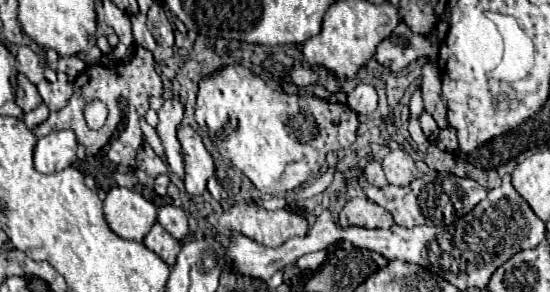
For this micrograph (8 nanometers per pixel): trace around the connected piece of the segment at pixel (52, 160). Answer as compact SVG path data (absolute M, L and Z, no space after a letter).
M62 129L40 137L34 149L34 167L44 175L54 175L76 163L78 139L74 131Z

